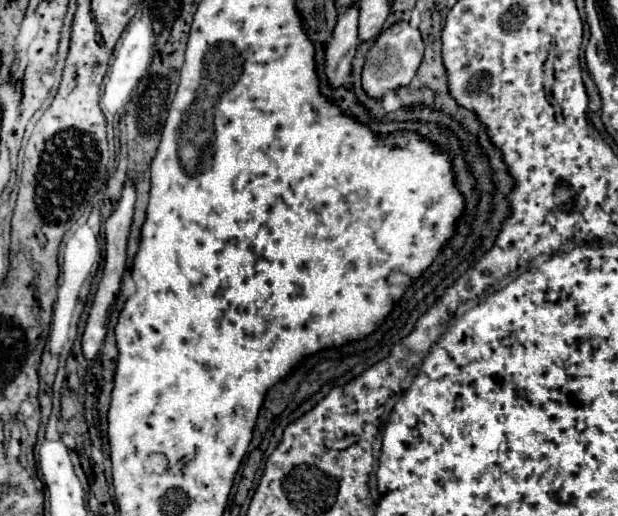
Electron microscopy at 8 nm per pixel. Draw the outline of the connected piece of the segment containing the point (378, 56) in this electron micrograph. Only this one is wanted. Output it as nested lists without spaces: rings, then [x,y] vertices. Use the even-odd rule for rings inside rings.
[[[398,22],[390,26],[376,38],[374,46],[366,54],[362,70],[364,92],[374,100],[382,100],[388,92],[396,92],[398,88],[408,86],[422,62],[422,54],[424,54],[424,42],[420,38],[420,32],[416,32],[416,28],[412,28],[408,22]]]

